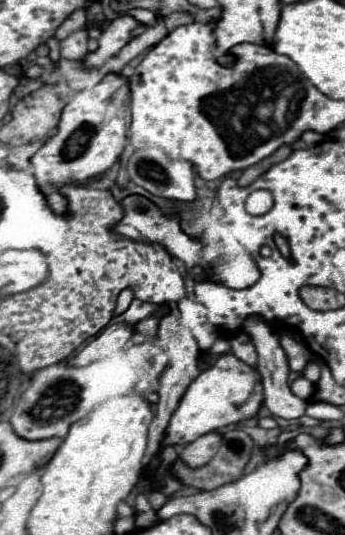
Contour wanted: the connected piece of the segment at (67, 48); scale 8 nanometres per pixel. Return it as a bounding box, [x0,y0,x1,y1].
[61,29,87,61]

